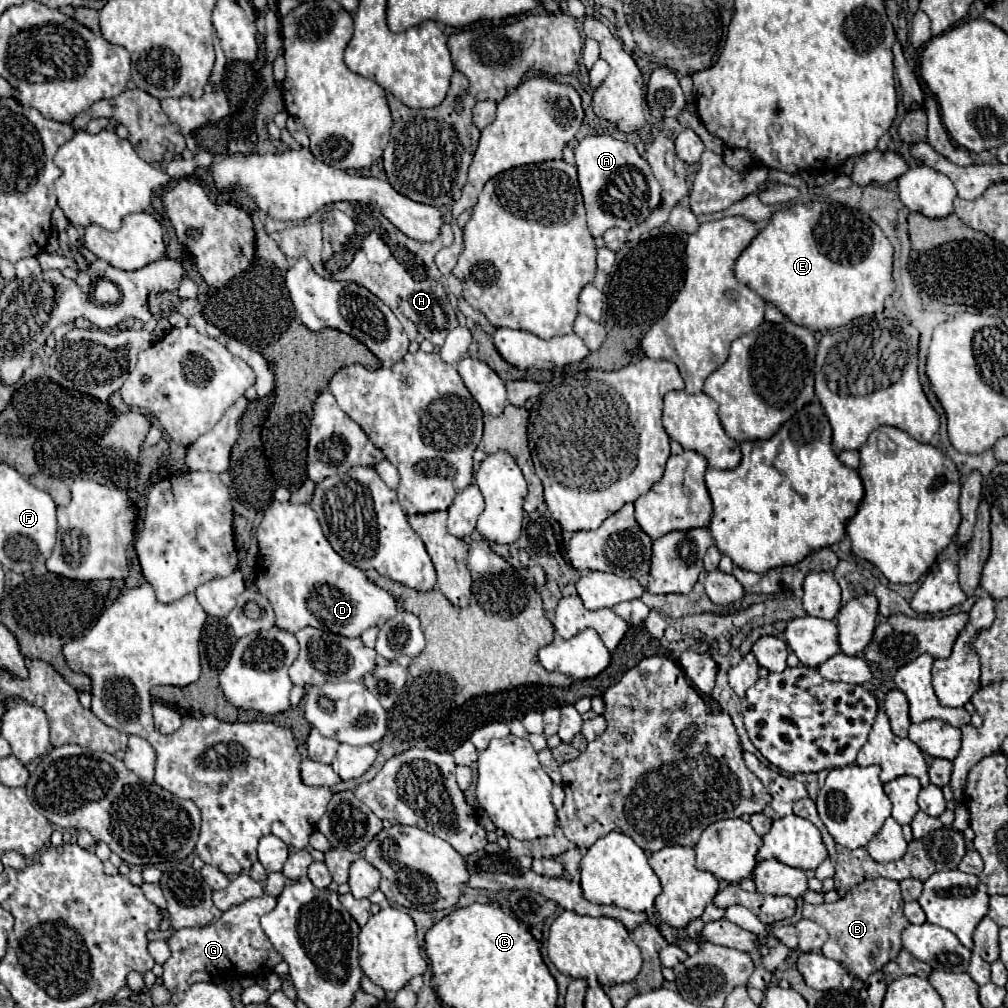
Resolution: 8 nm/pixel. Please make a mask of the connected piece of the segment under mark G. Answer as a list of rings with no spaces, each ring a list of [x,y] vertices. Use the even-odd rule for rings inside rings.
[[[265,894],[261,898],[249,898],[223,912],[223,916],[203,928],[181,928],[169,938],[171,958],[163,964],[163,986],[171,994],[183,994],[189,988],[189,976],[195,970],[209,972],[211,976],[239,976],[253,974],[255,978],[269,974],[275,964],[283,962],[283,956],[273,948],[271,940],[261,930],[259,918],[275,908],[275,898]]]

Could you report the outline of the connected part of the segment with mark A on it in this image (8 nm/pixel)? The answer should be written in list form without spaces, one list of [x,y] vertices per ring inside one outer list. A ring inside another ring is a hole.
[[[609,134],[587,136],[577,144],[575,160],[587,210],[587,224],[595,238],[603,236],[603,232],[613,226],[631,230],[645,222],[649,214],[659,206],[661,186],[653,176],[647,160],[639,156],[637,148],[631,142],[617,140]]]

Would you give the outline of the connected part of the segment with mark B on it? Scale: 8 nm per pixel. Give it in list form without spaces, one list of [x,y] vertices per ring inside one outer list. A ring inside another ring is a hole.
[[[877,878],[867,880],[849,890],[835,904],[803,904],[803,918],[819,922],[829,938],[823,946],[823,956],[837,960],[849,968],[849,972],[861,980],[869,976],[869,972],[883,968],[887,962],[897,958],[901,952],[901,932],[909,926],[903,914],[903,896],[897,880]]]

